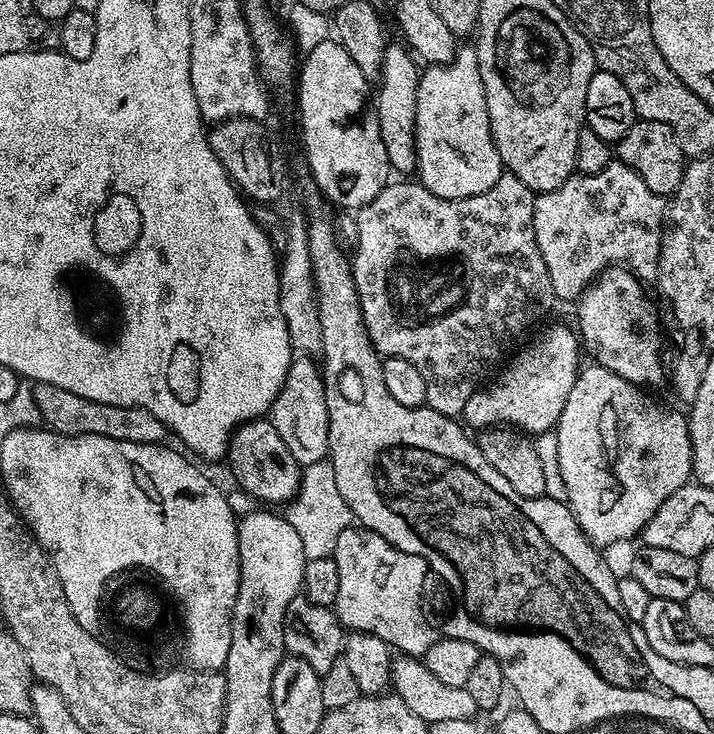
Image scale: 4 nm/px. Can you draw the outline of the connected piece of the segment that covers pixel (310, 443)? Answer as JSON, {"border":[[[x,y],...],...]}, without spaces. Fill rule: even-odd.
{"border":[[[303,354],[293,359],[286,374],[286,382],[282,382],[282,390],[278,390],[278,398],[274,398],[270,409],[274,430],[278,430],[282,442],[286,442],[290,454],[294,454],[301,466],[316,464],[328,454],[330,418],[326,410],[324,373],[321,365],[314,361],[311,355]]]}

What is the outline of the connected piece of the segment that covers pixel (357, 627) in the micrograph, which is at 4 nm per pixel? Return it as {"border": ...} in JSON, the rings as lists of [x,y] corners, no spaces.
{"border":[[[359,526],[342,530],[336,543],[334,559],[338,566],[338,598],[334,611],[345,629],[374,634],[382,638],[389,648],[405,656],[423,657],[438,639],[438,632],[432,629],[431,622],[424,617],[424,579],[430,576],[428,563],[414,554],[406,554],[390,546],[386,538]]]}

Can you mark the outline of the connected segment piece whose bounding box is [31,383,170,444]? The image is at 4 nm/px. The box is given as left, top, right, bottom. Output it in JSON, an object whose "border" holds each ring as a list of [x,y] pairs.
{"border":[[[33,383],[31,390],[40,411],[41,421],[58,434],[102,434],[102,438],[118,438],[139,444],[162,444],[169,439],[168,427],[158,418],[154,418],[150,410],[90,402],[86,398],[78,398],[78,394],[70,394],[70,390],[62,390],[49,384]]]}

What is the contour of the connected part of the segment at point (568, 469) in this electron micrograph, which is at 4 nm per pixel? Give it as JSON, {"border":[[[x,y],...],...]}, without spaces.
{"border":[[[593,363],[591,367],[581,367],[574,386],[570,390],[570,398],[566,398],[566,406],[562,406],[562,414],[554,431],[558,438],[558,467],[562,470],[562,482],[566,482],[567,503],[585,536],[593,544],[605,546],[604,544],[620,544],[623,540],[630,539],[631,536],[639,537],[643,533],[646,522],[658,510],[658,506],[662,506],[662,502],[666,502],[666,498],[670,498],[670,494],[674,494],[674,490],[678,490],[682,485],[689,483],[692,476],[692,443],[690,442],[688,417],[683,411],[681,413],[675,412],[674,409],[667,408],[666,405],[659,404],[656,400],[651,400],[644,393],[647,391],[641,385],[626,382],[626,378],[618,378],[618,374],[606,370],[601,364]]]}

